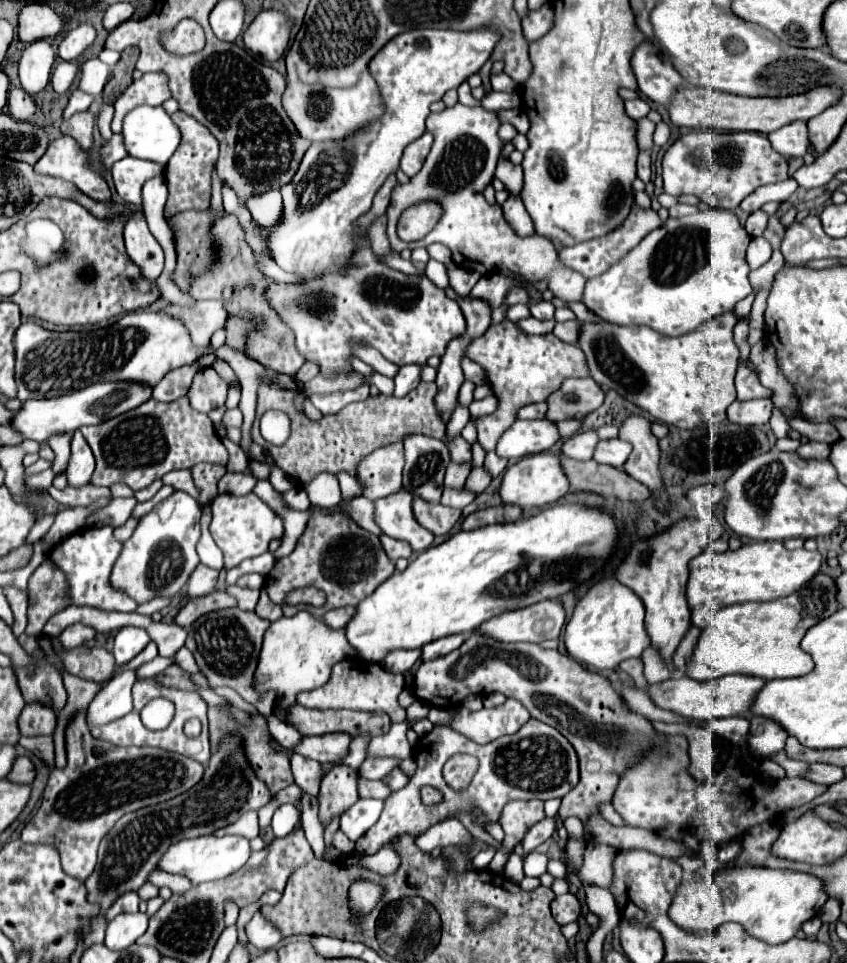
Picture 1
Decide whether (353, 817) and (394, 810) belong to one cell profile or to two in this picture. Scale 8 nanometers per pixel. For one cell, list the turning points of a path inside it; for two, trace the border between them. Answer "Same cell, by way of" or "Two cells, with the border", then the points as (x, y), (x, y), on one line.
Two cells, with the border (354, 842), (357, 842), (379, 820), (379, 817), (381, 816), (384, 807), (384, 800)

